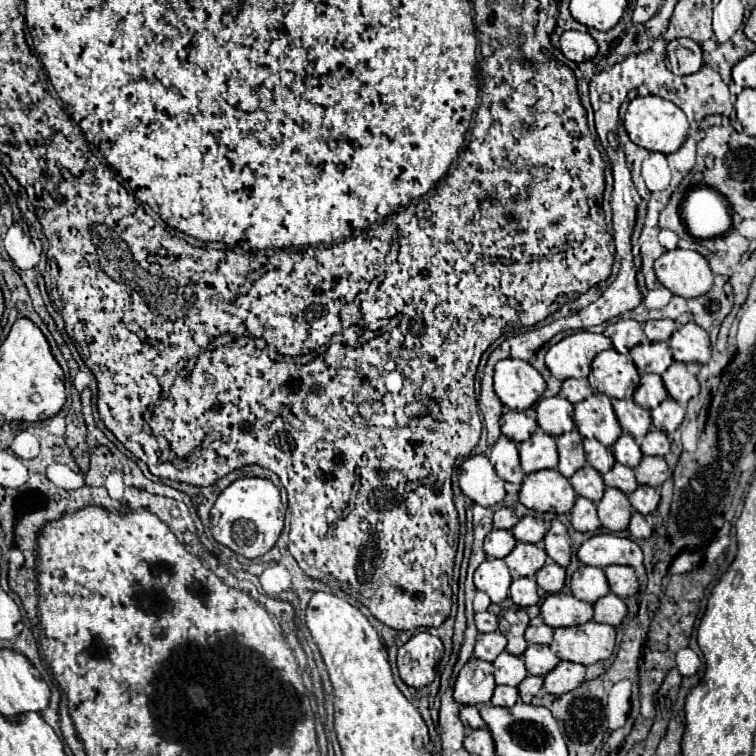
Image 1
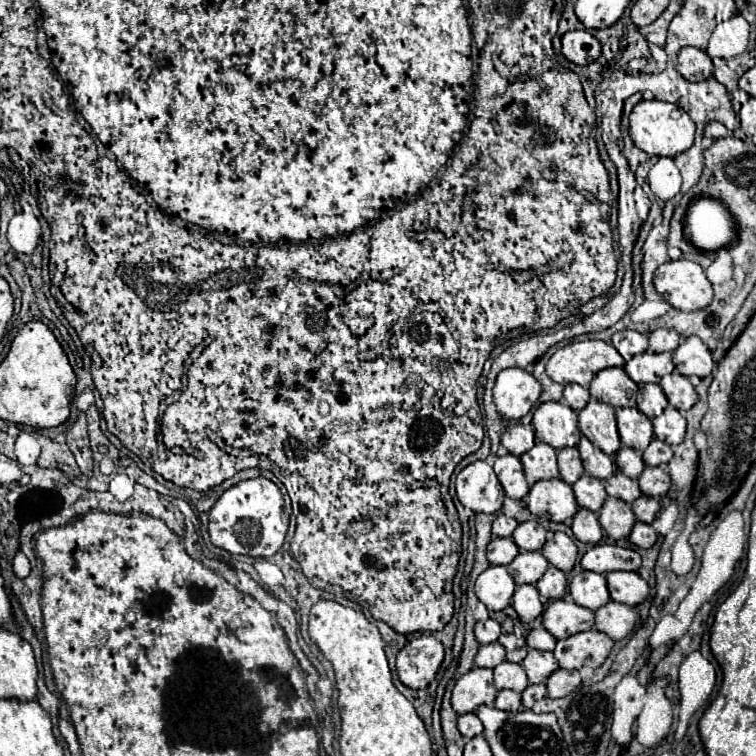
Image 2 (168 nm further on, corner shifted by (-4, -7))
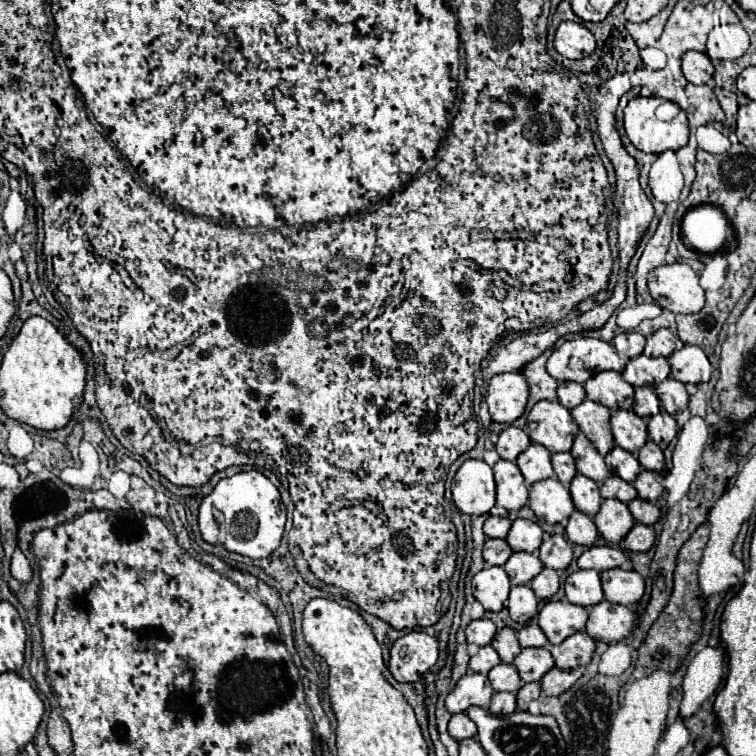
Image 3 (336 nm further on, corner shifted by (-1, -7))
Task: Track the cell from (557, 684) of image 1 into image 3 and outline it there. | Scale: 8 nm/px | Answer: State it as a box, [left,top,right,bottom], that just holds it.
[540,668,582,696]

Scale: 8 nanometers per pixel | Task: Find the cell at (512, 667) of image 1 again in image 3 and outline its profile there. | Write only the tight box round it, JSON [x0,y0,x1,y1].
[488,662,524,694]

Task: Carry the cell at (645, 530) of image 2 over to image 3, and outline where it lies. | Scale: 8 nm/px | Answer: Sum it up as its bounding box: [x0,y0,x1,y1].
[620,524,656,552]

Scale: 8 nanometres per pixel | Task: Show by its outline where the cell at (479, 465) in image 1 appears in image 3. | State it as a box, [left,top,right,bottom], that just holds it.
[452,460,496,514]

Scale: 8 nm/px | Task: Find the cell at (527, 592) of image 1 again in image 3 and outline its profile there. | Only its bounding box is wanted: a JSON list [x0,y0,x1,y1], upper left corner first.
[508,584,538,624]

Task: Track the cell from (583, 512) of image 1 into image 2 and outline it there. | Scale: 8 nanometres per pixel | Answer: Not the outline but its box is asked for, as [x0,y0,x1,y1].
[571,508,603,544]

